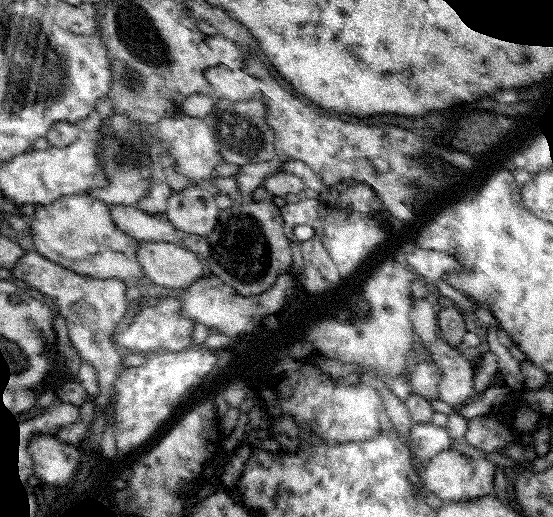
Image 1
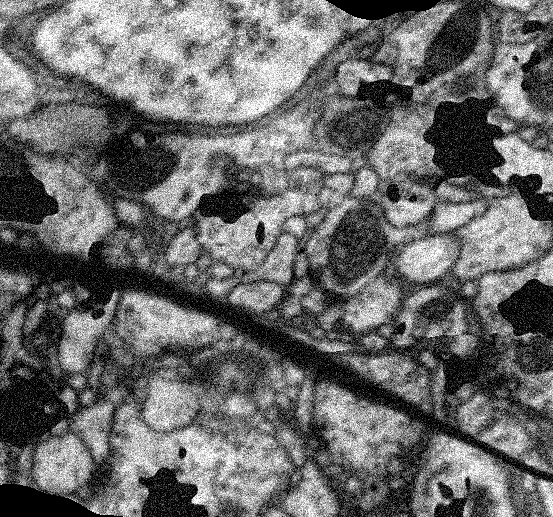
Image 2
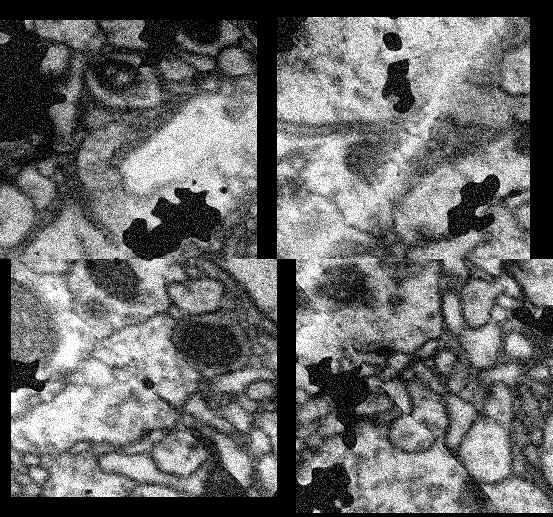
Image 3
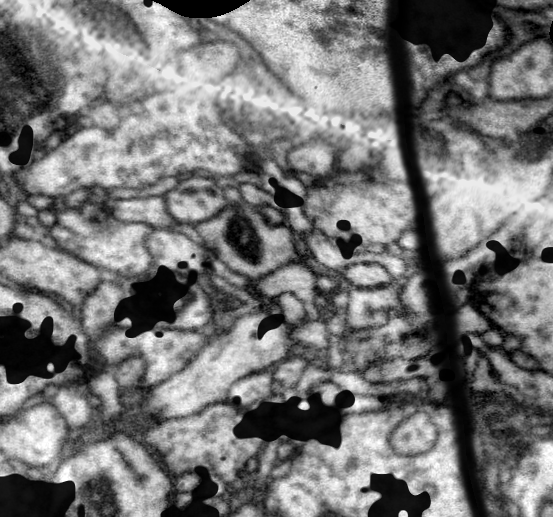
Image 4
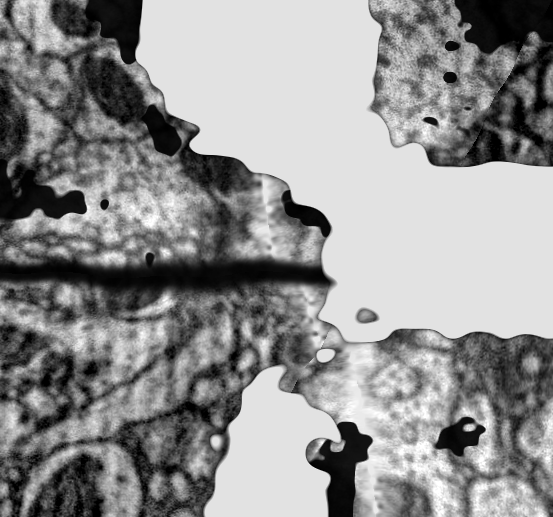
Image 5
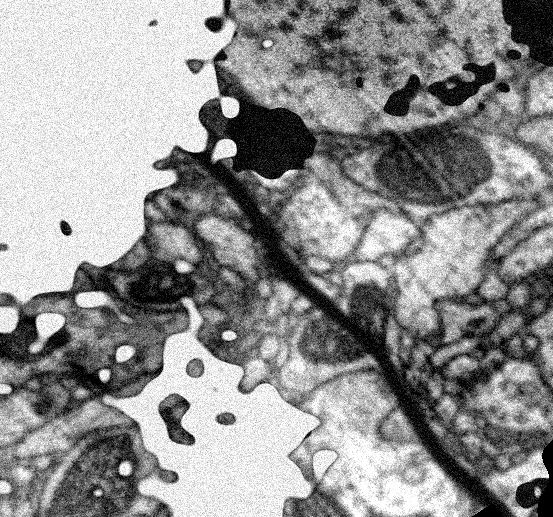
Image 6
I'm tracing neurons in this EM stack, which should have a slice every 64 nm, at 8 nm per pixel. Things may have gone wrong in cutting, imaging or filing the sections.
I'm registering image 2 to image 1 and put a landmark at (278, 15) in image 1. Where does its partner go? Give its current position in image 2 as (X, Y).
(298, 31)

